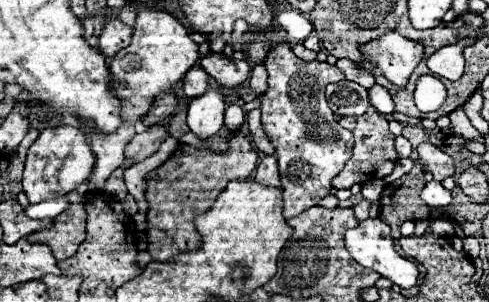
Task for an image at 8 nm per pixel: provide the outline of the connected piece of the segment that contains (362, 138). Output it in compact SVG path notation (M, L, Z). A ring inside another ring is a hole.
M368 105L362 117L338 117L338 123L352 131L356 145L354 145L354 153L350 161L346 163L346 167L332 179L334 189L350 189L356 183L362 185L368 179L382 179L392 173L398 161L398 153L394 149L394 135L388 131L388 119L384 115L376 113L376 109Z

